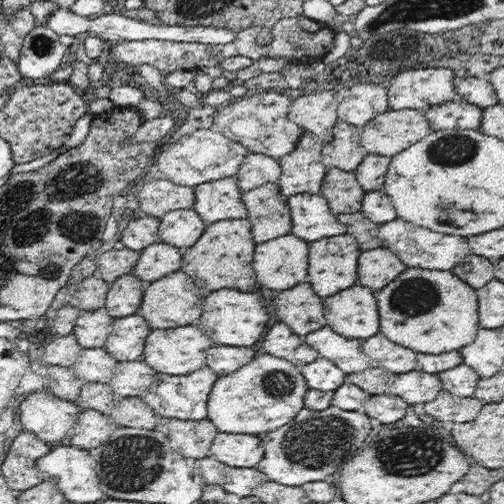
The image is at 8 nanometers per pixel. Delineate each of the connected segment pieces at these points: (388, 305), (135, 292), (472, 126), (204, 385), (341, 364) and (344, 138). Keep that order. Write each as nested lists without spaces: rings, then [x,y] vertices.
[[[407,268],[378,292],[378,310],[380,332],[417,353],[459,351],[474,342],[480,330],[477,290],[451,271]]]
[[[132,274],[123,275],[109,283],[105,309],[111,317],[124,318],[137,314],[140,308],[146,283]]]
[[[459,99],[433,106],[426,111],[425,115],[432,131],[445,129],[479,131],[483,109]]]
[[[206,366],[182,376],[157,373],[151,388],[140,397],[154,408],[160,418],[196,421],[206,419],[208,396],[216,382],[216,376],[217,374]]]
[[[328,325],[307,334],[304,339],[312,348],[319,352],[320,357],[331,360],[346,374],[354,374],[355,372],[362,372],[362,370],[378,366],[378,362],[362,350],[362,340],[349,339],[336,334]]]
[[[338,120],[332,132],[333,136],[327,140],[323,151],[325,166],[354,172],[368,154],[360,142],[362,130]]]

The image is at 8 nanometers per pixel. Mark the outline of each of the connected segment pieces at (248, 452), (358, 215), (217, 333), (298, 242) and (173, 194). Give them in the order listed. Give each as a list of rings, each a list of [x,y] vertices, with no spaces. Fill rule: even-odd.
[[[219,432],[212,441],[210,456],[228,468],[255,469],[265,453],[256,435]]]
[[[361,211],[352,214],[339,214],[337,215],[337,221],[347,227],[347,232],[357,240],[361,251],[382,246],[378,236],[379,225],[373,223]]]
[[[218,290],[204,298],[204,312],[200,318],[208,336],[218,345],[252,347],[266,330],[268,312],[264,298],[258,294],[246,294],[238,290]]]
[[[293,234],[258,244],[254,252],[254,272],[260,284],[270,290],[290,290],[306,282],[309,243]]]
[[[147,179],[140,182],[144,188],[138,196],[139,214],[161,219],[171,210],[192,209],[195,201],[195,189],[174,184],[168,179]]]

